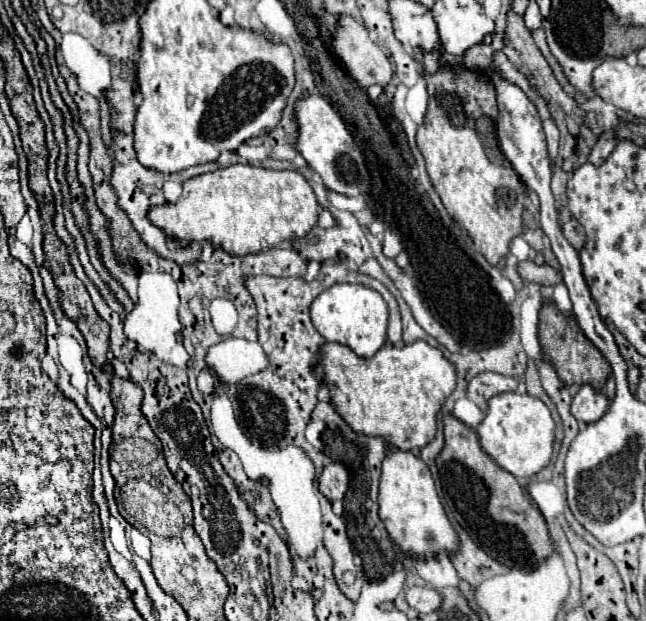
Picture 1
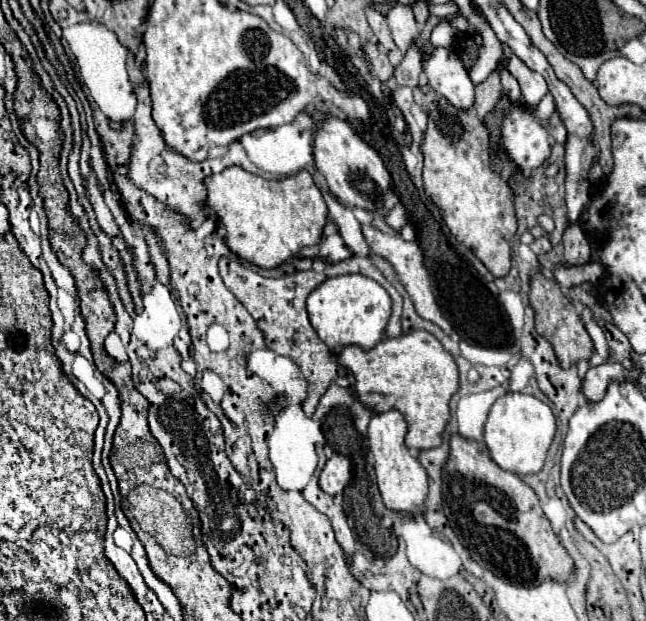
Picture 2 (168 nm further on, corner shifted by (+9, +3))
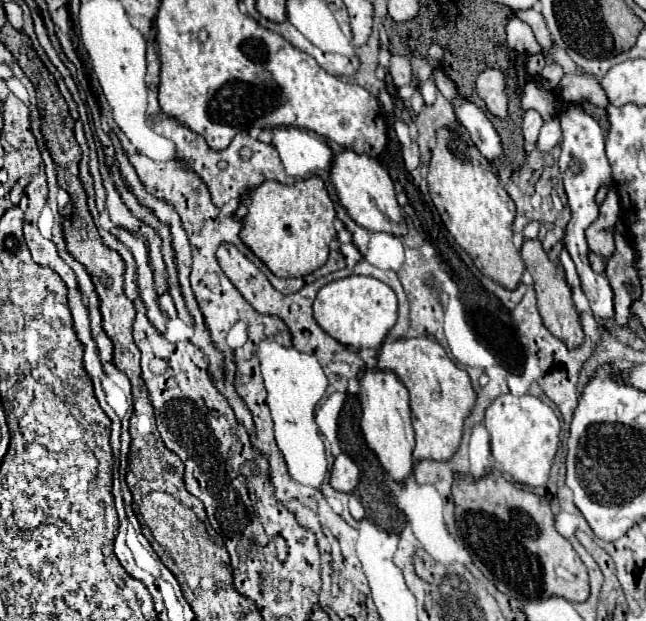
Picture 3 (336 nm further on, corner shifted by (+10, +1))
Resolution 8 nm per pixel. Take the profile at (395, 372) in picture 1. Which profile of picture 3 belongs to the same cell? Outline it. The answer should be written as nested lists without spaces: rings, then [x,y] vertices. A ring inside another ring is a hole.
[[[430,337],[384,341],[378,347],[376,369],[396,373],[410,393],[412,425],[416,431],[414,459],[448,461],[460,445],[464,419],[476,401],[468,373],[448,359],[444,347]]]

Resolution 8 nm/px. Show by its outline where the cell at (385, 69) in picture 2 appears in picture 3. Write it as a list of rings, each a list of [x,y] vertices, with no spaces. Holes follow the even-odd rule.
[[[392,55],[388,73],[392,75],[392,81],[396,83],[396,87],[410,83],[410,77],[412,77],[412,71],[410,71],[410,59],[408,59],[408,57],[400,57],[400,55]]]

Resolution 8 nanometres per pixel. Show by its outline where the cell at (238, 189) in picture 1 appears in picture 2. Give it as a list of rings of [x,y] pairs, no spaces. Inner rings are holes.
[[[229,167],[219,175],[211,175],[209,179],[205,179],[205,185],[209,191],[207,195],[209,209],[213,215],[219,217],[219,223],[225,225],[227,229],[225,241],[229,249],[237,253],[241,259],[251,261],[263,269],[275,269],[295,259],[301,253],[301,249],[321,243],[323,229],[327,223],[327,205],[323,201],[321,191],[313,183],[313,177],[307,171],[299,171],[297,175],[281,181],[269,181],[241,167]]]

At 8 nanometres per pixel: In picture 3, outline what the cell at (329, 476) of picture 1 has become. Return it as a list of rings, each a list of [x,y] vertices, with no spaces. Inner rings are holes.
[[[340,453],[336,459],[334,459],[334,465],[332,465],[332,471],[330,471],[330,485],[336,489],[336,491],[344,491],[344,493],[350,493],[356,485],[358,485],[358,477],[360,477],[360,471],[356,467],[356,463]]]

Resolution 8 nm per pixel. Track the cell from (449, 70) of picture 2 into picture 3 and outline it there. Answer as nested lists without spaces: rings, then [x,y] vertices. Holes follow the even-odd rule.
[[[462,95],[454,97],[452,109],[454,109],[458,121],[468,129],[468,133],[470,133],[474,145],[478,147],[478,151],[488,159],[496,159],[502,153],[500,137],[494,131],[488,117],[482,113],[482,109]]]

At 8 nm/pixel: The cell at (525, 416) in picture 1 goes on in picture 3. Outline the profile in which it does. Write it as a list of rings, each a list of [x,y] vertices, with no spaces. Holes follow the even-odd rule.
[[[510,393],[500,395],[486,409],[486,429],[490,433],[492,457],[500,463],[504,473],[508,473],[514,481],[530,487],[540,487],[546,483],[560,441],[558,417],[546,403],[532,395],[518,399]]]

